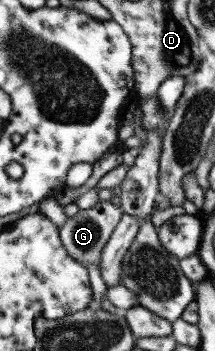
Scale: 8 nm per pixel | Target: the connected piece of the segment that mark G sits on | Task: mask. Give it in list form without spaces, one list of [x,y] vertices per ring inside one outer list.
[[[99,201],[90,209],[80,209],[58,228],[62,247],[70,258],[84,267],[100,267],[100,254],[122,215],[110,201]]]

